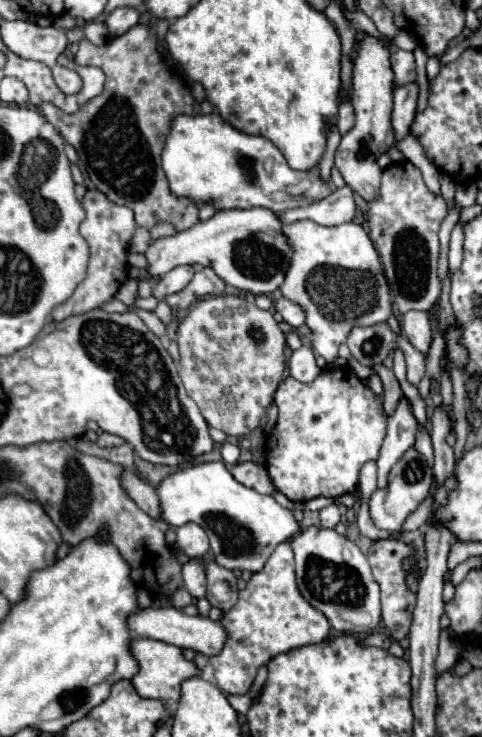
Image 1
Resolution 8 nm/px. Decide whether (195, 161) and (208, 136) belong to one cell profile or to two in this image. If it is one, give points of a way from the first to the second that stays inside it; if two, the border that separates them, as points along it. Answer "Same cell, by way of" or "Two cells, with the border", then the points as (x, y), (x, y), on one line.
Same cell, by way of (203, 161)

